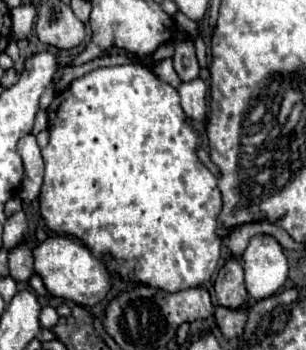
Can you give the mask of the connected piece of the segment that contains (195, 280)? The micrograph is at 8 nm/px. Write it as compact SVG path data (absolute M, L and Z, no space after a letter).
M136 65L104 67L104 69L96 69L82 75L80 79L72 81L72 85L66 91L56 95L52 105L48 107L48 119L50 119L48 123L50 143L42 149L46 175L44 175L44 185L38 199L40 213L48 229L58 235L72 235L80 239L82 243L86 243L86 247L90 247L90 251L94 251L94 255L98 255L98 251L110 251L110 255L114 255L114 259L110 259L110 267L114 267L114 271L120 273L120 277L124 279L138 279L140 283L146 283L150 287L158 287L170 293L206 283L212 277L220 259L222 239L216 235L216 215L222 207L222 199L220 199L216 177L196 157L196 147L200 145L200 137L188 125L188 119L180 107L178 91L172 85L160 81L146 67L136 67Z

